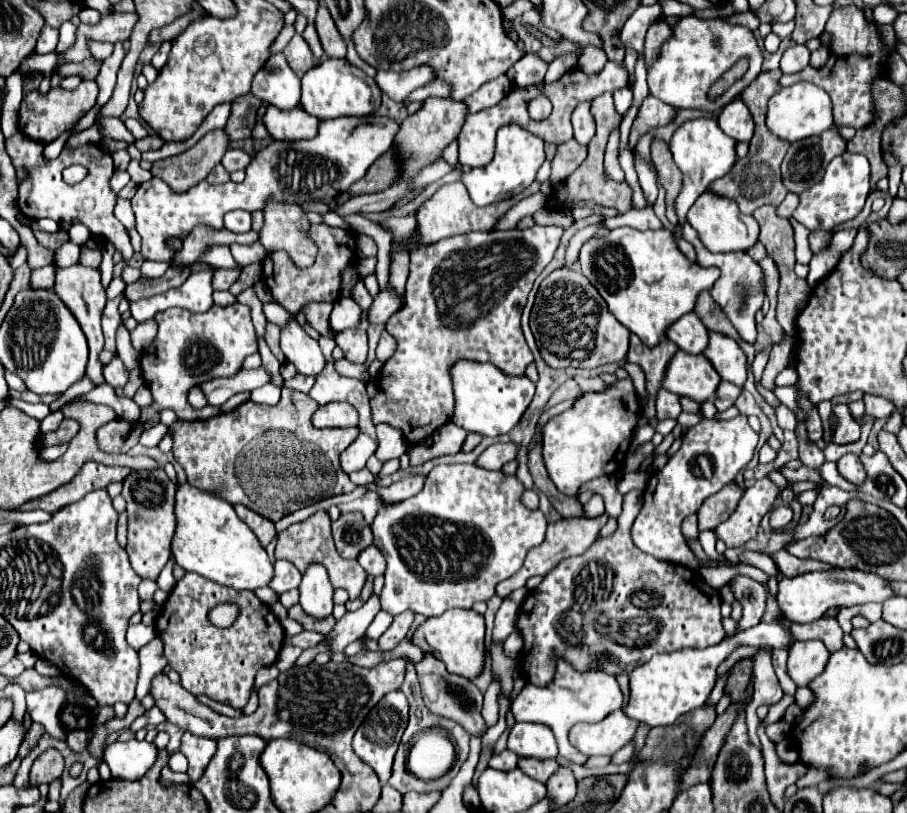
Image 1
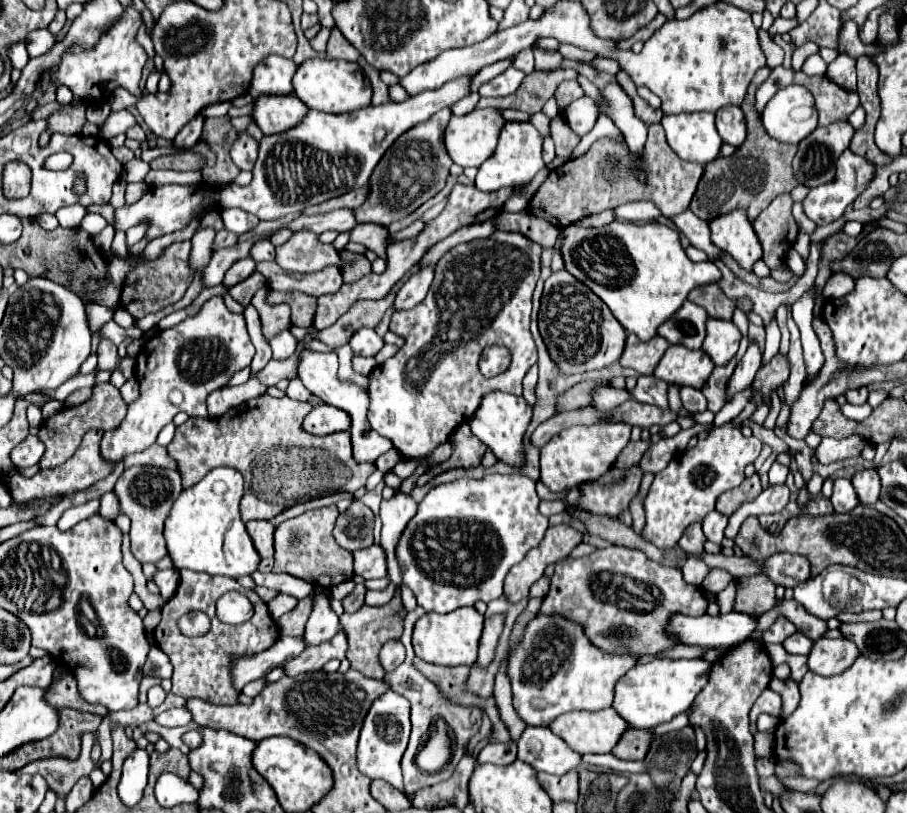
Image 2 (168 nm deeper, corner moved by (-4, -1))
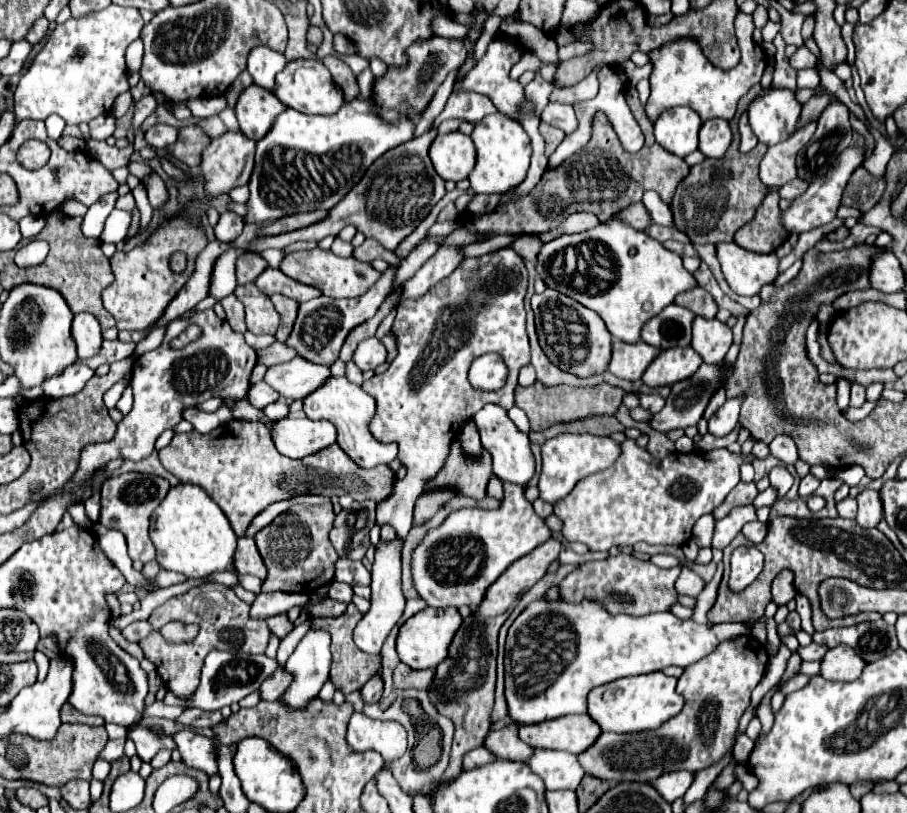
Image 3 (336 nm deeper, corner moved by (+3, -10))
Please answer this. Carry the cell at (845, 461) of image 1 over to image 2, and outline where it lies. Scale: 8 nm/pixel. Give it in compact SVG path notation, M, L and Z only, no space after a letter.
M865 469L855 473L853 477L853 487L861 499L861 503L865 505L873 505L879 499L881 493L881 481L875 469Z

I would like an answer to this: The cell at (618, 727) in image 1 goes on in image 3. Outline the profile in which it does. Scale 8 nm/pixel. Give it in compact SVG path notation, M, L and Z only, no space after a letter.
M574 714L540 724L520 726L518 734L530 746L582 754L582 750L588 750L594 740L598 740L602 728L588 714Z

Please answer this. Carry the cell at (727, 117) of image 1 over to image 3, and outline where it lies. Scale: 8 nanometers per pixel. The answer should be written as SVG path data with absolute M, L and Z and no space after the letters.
M722 118L708 120L700 128L700 150L708 158L722 158L732 142L732 130L730 124Z

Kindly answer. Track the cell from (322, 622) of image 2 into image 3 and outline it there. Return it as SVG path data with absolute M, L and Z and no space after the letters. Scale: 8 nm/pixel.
M310 630L286 662L286 670L294 674L294 682L282 700L292 708L304 708L318 696L330 672L330 634L326 630Z

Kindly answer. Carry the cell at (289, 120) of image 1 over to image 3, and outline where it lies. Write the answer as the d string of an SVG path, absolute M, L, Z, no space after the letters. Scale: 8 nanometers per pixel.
M252 84L240 94L234 110L236 110L238 122L240 122L240 130L248 138L258 142L270 132L274 118L278 118L278 114L282 114L282 110L288 110L288 106L284 106L274 96L274 92L262 90L260 86Z

